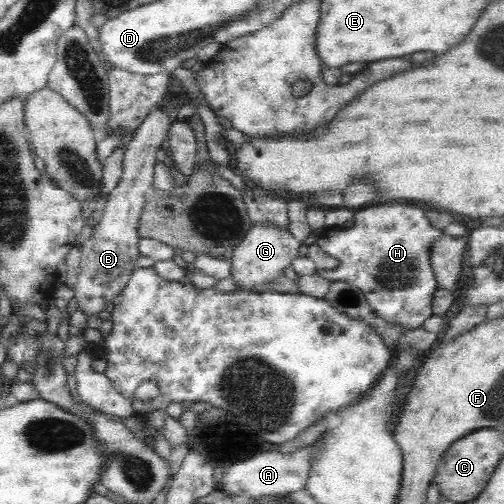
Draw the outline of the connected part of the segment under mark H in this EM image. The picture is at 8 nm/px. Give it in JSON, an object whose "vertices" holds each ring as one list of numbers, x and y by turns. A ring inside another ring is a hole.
{"vertices":[[372,206,354,216,355,223,338,231,325,229,317,237,317,244,330,256,338,258,340,264,333,269,316,268,314,274,330,281,344,281,359,288,367,298,376,316,393,323,399,328,415,330,433,316,432,301,438,290,435,274,431,265,431,250,435,242,444,235,443,231,434,228,426,218,427,214,420,208,412,206]]}

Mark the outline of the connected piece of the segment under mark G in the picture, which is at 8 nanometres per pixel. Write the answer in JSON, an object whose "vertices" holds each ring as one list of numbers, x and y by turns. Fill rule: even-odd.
{"vertices":[[252,225,231,254,228,278,234,291,268,292,271,282,284,275,286,268,299,255,300,245,301,242,292,237,289,229,280,229,276,225]]}

